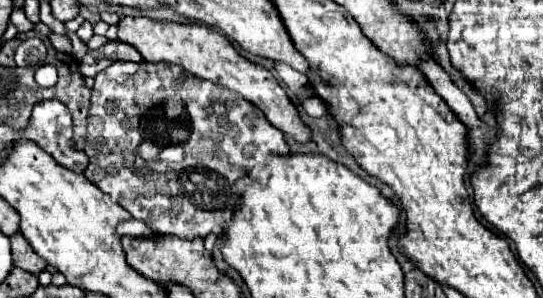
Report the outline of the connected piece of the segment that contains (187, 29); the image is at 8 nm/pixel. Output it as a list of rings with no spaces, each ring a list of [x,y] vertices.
[[[123,17],[119,21],[119,41],[133,45],[145,61],[179,65],[197,79],[207,79],[229,91],[233,89],[241,93],[249,103],[257,105],[257,109],[261,109],[271,125],[275,125],[279,131],[291,135],[299,143],[311,141],[311,129],[301,119],[297,107],[289,101],[277,79],[265,67],[241,57],[233,45],[217,31],[205,25],[177,25],[167,21],[153,21],[147,17]]]

